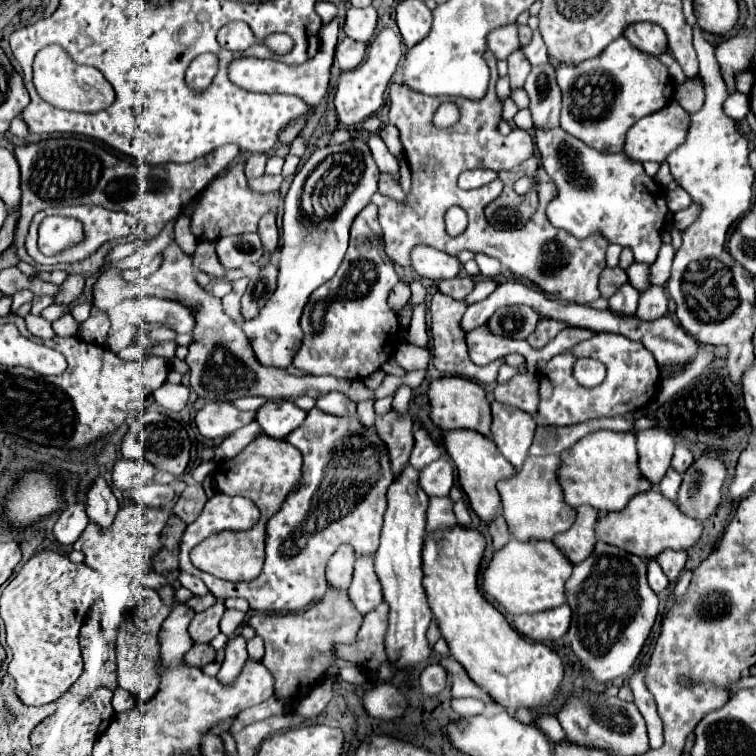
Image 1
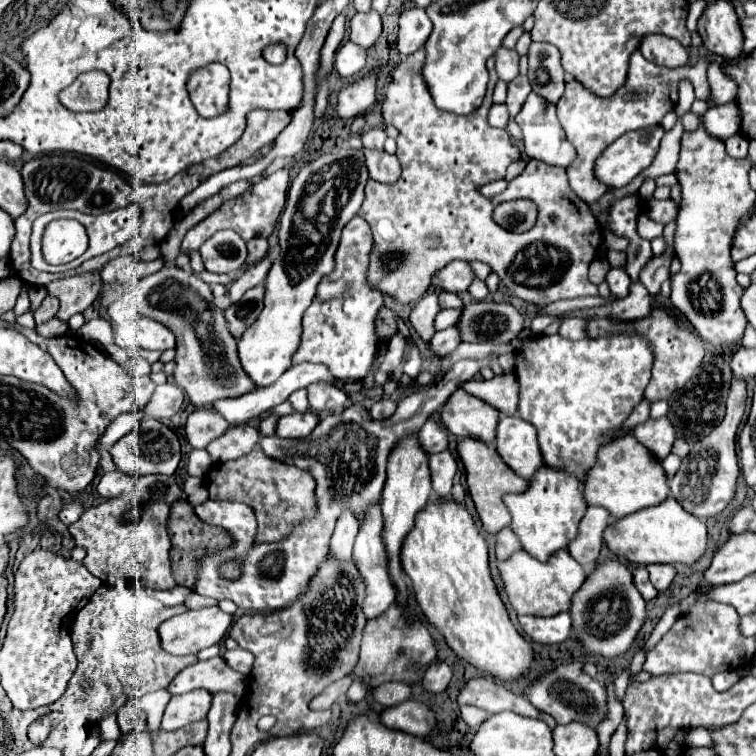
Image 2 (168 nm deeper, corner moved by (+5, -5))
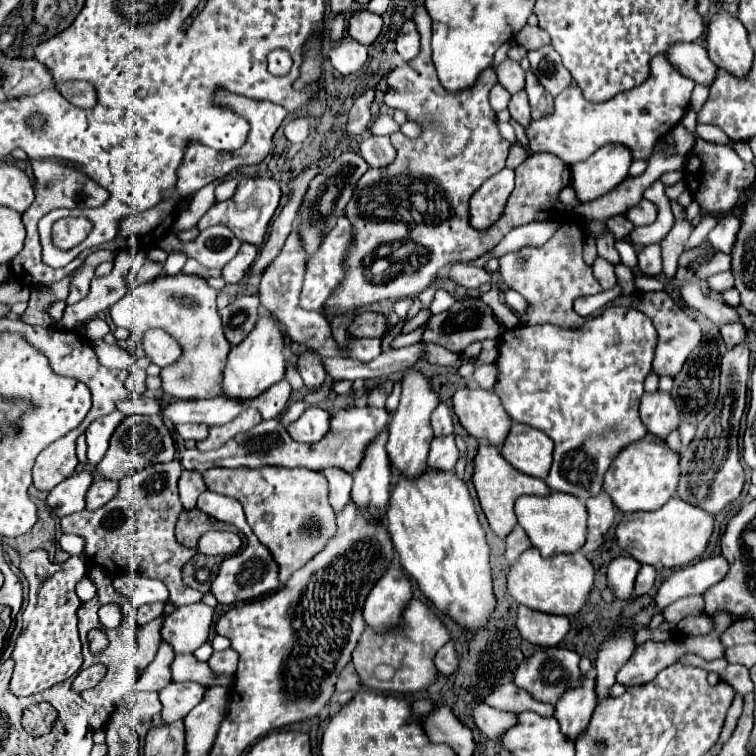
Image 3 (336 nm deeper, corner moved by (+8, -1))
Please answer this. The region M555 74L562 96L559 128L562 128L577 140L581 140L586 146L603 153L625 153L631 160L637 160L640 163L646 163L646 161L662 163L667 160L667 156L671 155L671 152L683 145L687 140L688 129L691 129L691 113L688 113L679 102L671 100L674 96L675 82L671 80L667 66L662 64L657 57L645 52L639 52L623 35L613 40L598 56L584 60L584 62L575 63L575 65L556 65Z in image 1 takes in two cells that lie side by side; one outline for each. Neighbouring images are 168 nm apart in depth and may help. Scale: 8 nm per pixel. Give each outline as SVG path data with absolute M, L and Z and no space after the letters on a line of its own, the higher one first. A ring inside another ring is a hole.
M623 35L613 40L598 56L575 65L556 65L555 74L562 96L559 128L603 153L623 153L628 130L644 116L667 106L675 91L675 82L671 80L667 66L657 57L639 52Z
M670 99L667 106L644 116L628 130L623 153L631 160L637 160L640 163L646 163L646 161L662 163L667 160L671 152L684 144L688 129L691 129L691 113L688 113L679 102Z

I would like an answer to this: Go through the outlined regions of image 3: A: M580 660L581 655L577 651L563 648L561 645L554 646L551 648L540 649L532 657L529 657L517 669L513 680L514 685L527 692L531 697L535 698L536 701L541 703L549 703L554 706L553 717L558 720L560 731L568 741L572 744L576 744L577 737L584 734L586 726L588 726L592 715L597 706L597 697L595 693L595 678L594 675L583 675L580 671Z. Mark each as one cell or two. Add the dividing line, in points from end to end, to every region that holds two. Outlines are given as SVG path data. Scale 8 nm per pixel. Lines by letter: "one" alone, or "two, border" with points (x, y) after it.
A: two, border (583, 675), (581, 677), (581, 685), (576, 688), (570, 688), (555, 703), (555, 706)

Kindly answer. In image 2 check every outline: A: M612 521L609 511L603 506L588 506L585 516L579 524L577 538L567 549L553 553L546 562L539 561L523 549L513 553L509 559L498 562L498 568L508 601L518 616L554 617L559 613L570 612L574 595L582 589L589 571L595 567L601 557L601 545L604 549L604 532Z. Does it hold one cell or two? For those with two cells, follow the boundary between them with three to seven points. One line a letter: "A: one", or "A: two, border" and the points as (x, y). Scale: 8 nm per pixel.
A: two, border (566, 549), (577, 561), (588, 571)

